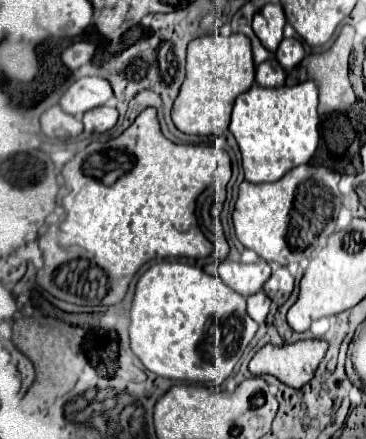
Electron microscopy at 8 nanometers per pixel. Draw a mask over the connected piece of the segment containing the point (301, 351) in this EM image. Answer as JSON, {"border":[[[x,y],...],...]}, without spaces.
{"border":[[[298,340],[286,346],[266,344],[248,364],[254,376],[276,376],[280,382],[292,388],[302,388],[312,380],[320,360],[324,358],[328,342],[324,340]]]}

